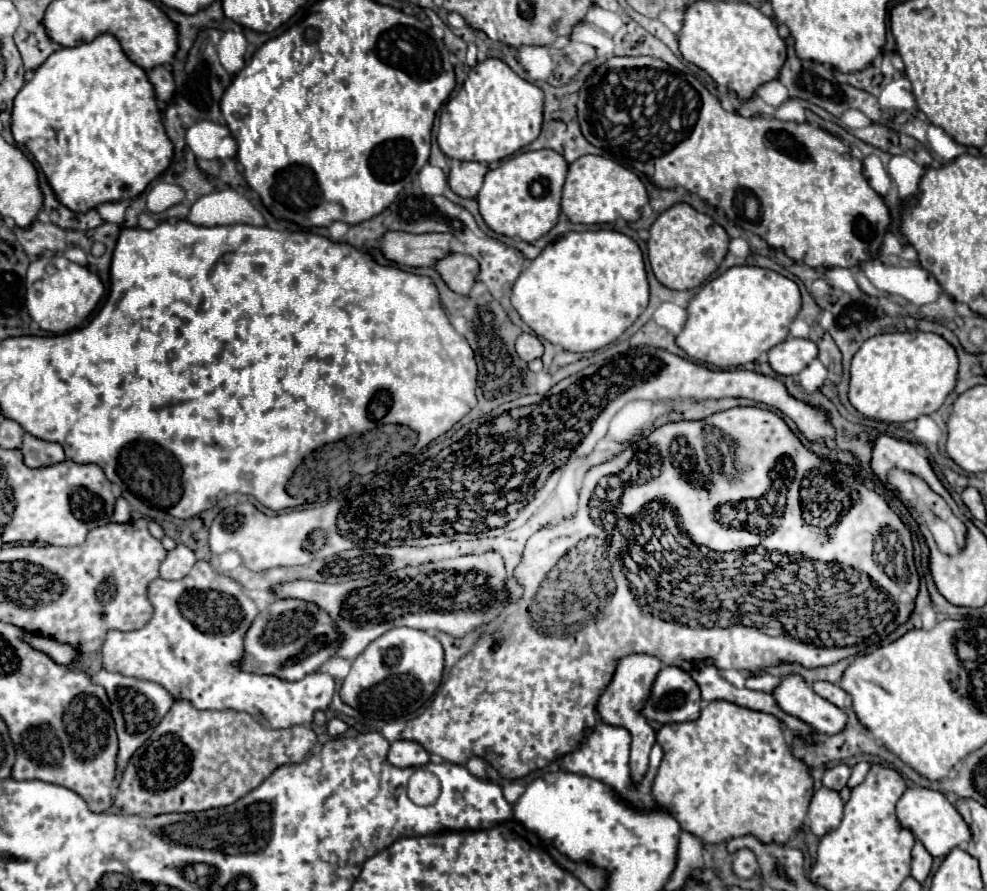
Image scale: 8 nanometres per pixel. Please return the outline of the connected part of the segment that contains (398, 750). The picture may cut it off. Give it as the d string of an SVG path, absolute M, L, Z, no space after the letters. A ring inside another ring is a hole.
M396 740L390 744L388 760L390 760L390 764L394 764L398 768L416 768L416 766L428 764L430 754L418 742Z

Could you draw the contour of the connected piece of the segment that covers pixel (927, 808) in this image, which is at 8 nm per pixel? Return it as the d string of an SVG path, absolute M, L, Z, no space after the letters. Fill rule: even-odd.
M908 788L902 798L896 804L896 818L900 826L906 830L912 830L914 838L924 844L924 848L934 858L948 856L948 850L960 846L964 848L970 842L970 828L964 824L958 810L948 802L948 798L942 792L928 790L928 788Z

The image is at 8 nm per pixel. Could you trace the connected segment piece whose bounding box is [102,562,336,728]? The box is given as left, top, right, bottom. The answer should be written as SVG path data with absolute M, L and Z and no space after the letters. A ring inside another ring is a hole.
M196 562L192 572L176 582L156 578L148 586L150 602L154 604L152 620L134 632L112 630L106 636L102 646L104 668L108 672L118 672L138 680L150 680L164 686L172 698L188 700L198 710L242 710L258 718L260 724L268 728L290 728L294 724L304 724L314 720L314 712L326 710L332 702L336 682L330 674L314 672L298 682L286 682L276 676L258 676L246 674L240 668L232 666L234 660L242 658L242 636L258 614L254 600L240 592L240 584L232 578L218 574L208 562Z

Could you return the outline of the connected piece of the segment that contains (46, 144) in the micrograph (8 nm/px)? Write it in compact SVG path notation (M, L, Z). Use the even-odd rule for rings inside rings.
M100 34L96 36L92 42L84 42L80 46L74 46L74 48L60 48L56 50L36 72L34 72L34 78L30 82L26 82L22 86L22 90L18 92L18 96L14 98L14 110L12 110L12 134L14 134L14 140L24 146L34 162L40 166L40 170L44 172L56 200L60 204L64 204L66 208L70 208L72 212L88 212L92 208L96 208L98 204L104 204L104 202L118 202L118 200L130 200L130 198L136 198L138 194L142 194L146 190L146 186L156 178L160 176L172 162L172 142L170 138L166 136L166 130L164 130L164 124L162 124L162 114L160 114L160 108L156 104L156 94L154 94L154 86L148 82L148 76L146 72L136 66L134 62L130 62L126 58L126 54L122 52L120 48L120 42L112 36L112 34Z

